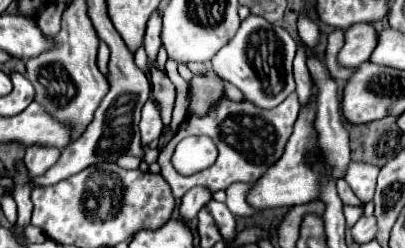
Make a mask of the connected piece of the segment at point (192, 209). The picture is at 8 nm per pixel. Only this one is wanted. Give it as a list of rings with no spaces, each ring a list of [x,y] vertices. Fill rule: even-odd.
[[[195,187],[191,191],[185,193],[185,197],[181,199],[181,205],[179,205],[179,213],[181,213],[181,219],[183,221],[191,221],[197,217],[197,213],[201,211],[201,207],[211,199],[211,193],[207,189],[201,189],[201,187]]]

